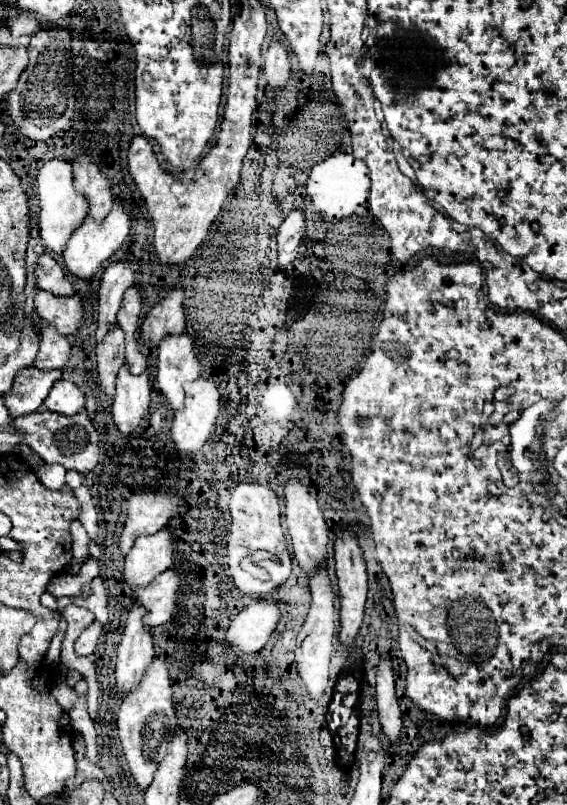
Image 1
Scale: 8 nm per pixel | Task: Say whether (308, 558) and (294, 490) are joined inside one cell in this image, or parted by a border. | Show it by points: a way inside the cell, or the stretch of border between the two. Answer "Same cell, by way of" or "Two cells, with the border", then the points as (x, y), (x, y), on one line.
Same cell, by way of (301, 553)

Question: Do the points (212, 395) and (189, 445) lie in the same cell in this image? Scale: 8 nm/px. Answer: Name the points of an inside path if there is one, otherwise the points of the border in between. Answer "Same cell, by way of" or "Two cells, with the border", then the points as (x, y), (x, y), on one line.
Same cell, by way of (205, 420)

